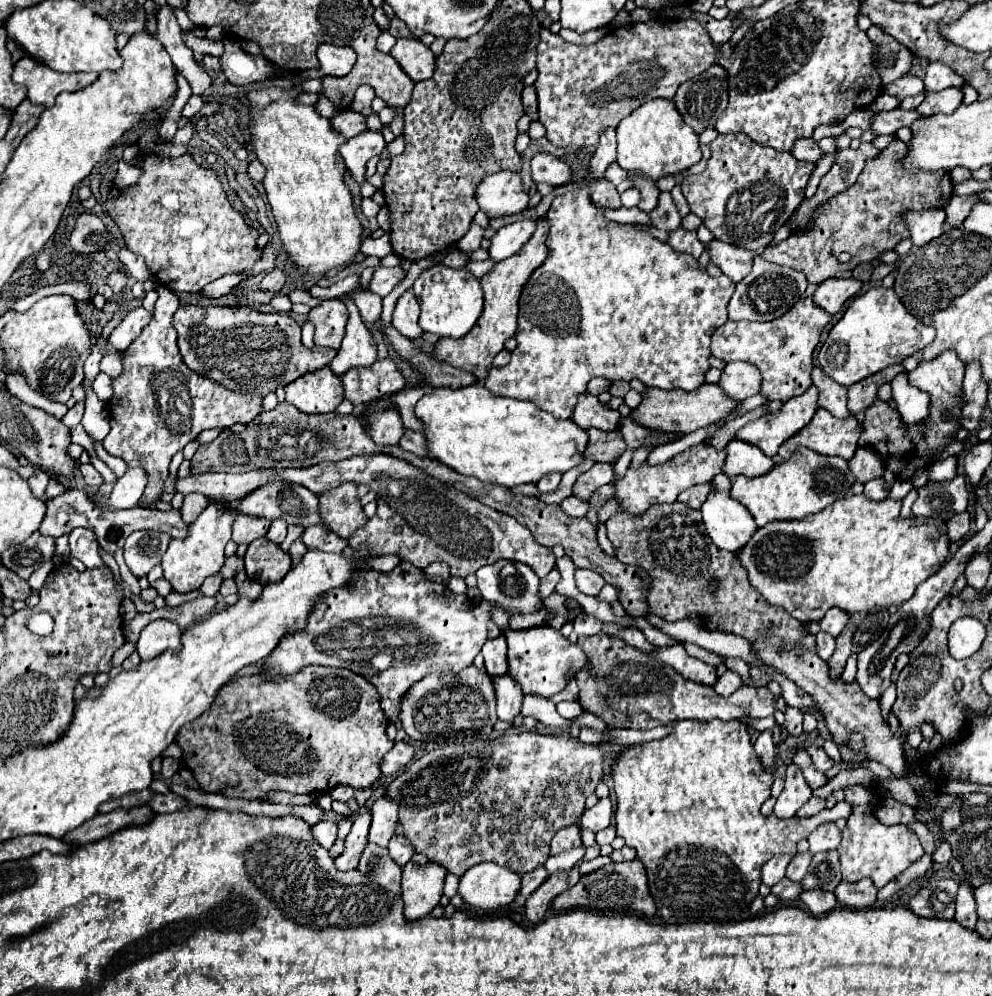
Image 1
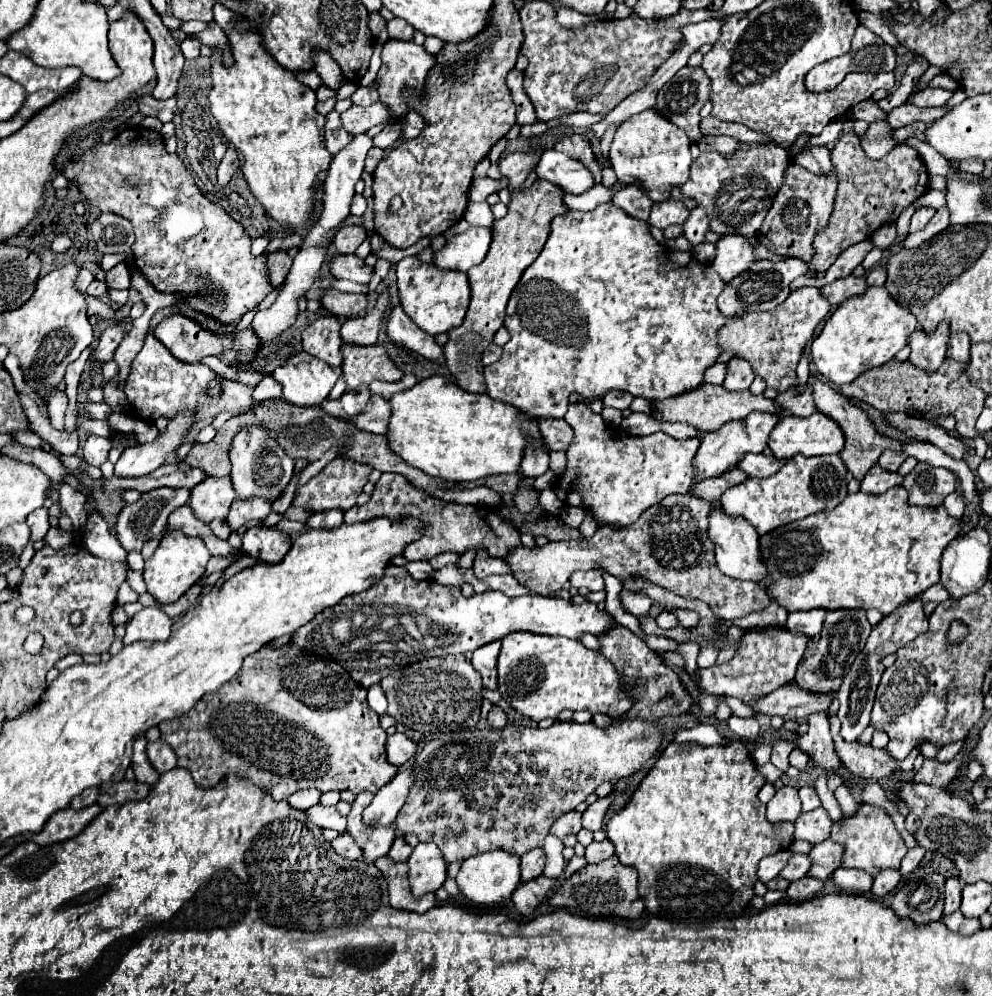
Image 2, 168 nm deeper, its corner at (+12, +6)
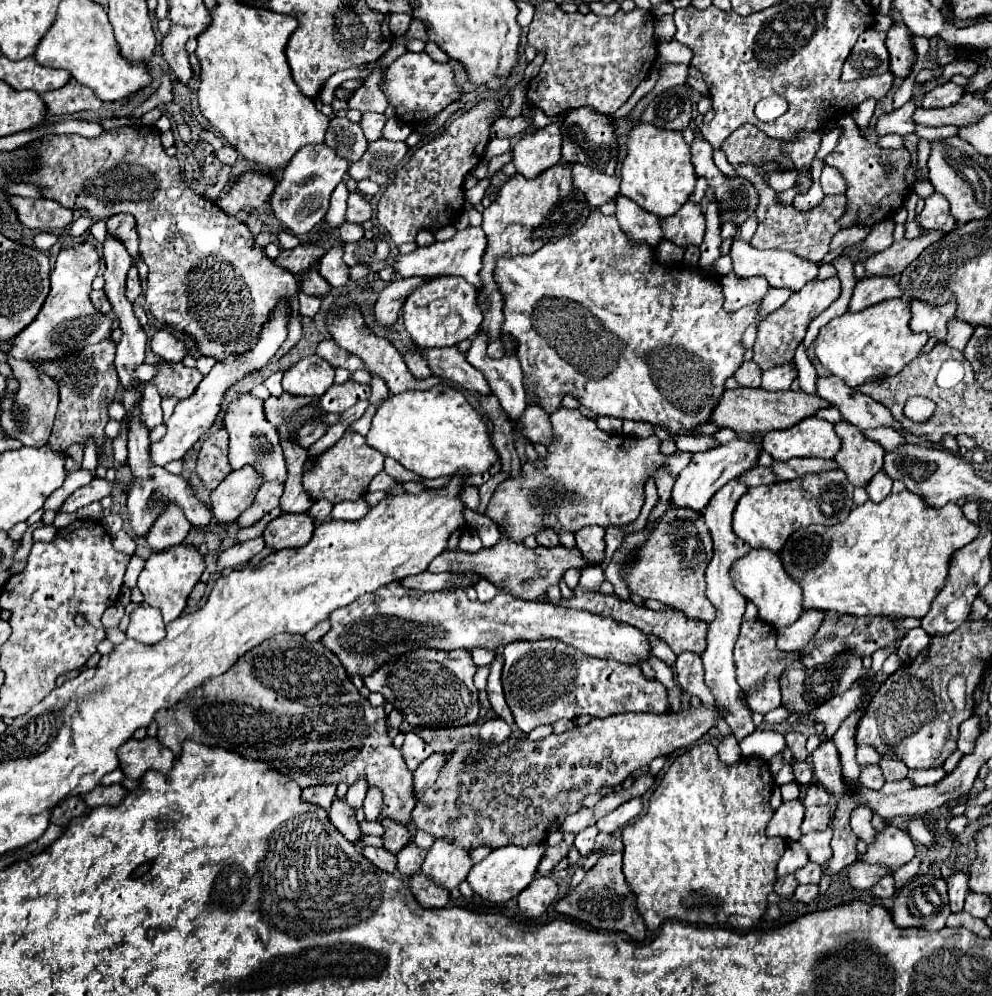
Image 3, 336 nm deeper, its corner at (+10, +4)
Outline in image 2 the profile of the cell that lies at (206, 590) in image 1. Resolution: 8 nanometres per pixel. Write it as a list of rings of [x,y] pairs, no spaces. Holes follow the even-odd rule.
[[[212,557],[212,559],[208,561],[206,575],[212,575],[212,573],[216,573],[216,571],[224,571],[230,563],[232,563],[232,561],[230,561],[230,559],[226,559],[226,557]]]

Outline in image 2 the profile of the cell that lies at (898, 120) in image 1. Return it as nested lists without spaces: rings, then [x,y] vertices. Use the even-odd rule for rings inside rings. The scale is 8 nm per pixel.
[[[906,101],[904,105],[892,109],[888,115],[886,115],[886,123],[896,129],[896,127],[904,127],[908,123],[914,123],[914,121],[924,121],[924,123],[930,123],[930,121],[936,121],[938,115],[946,113],[948,109],[946,107],[936,107],[936,109],[920,109],[916,105],[912,105],[910,101]]]

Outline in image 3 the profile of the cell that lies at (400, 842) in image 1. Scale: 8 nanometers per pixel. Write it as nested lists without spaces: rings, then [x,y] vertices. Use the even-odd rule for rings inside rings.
[[[410,843],[408,847],[404,847],[404,851],[398,853],[398,871],[402,877],[410,877],[416,875],[424,863],[426,857],[426,849],[416,847],[414,843]]]

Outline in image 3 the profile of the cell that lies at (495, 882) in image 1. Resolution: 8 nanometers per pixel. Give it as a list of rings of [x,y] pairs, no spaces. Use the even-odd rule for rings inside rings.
[[[504,845],[494,849],[484,861],[476,863],[468,875],[470,887],[488,901],[502,903],[512,897],[516,897],[520,891],[524,891],[532,879],[536,877],[536,869],[540,865],[540,859],[544,857],[544,845],[530,845],[530,847],[516,847],[516,845]]]

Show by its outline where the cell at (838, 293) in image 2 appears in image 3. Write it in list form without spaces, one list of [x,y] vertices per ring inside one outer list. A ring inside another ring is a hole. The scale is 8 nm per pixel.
[[[868,277],[860,279],[854,287],[854,295],[850,299],[850,311],[862,311],[880,301],[902,297],[900,285],[892,277]]]

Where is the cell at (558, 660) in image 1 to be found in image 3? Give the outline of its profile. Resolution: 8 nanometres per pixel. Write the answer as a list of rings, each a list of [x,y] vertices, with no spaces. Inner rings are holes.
[[[556,639],[540,641],[514,641],[502,649],[504,669],[502,687],[506,693],[506,703],[512,709],[516,725],[530,733],[538,725],[554,725],[558,719],[574,719],[580,715],[590,715],[594,719],[604,719],[618,713],[666,713],[668,711],[668,691],[660,681],[648,681],[640,667],[624,667],[612,659],[592,659],[584,651],[574,649],[568,643]]]

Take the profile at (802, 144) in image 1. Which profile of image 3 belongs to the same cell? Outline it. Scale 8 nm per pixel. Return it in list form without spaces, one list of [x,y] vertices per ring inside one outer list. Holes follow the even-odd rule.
[[[828,165],[822,171],[820,185],[822,185],[822,191],[826,195],[844,195],[846,193],[846,181],[844,181],[844,177],[840,175],[840,171],[836,171],[834,167],[828,167]]]

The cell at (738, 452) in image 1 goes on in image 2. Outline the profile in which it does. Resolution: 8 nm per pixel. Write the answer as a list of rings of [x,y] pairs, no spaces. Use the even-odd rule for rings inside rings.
[[[746,453],[744,459],[740,459],[736,463],[738,469],[742,469],[744,473],[748,473],[748,477],[768,477],[774,475],[786,461],[776,459],[776,457],[766,457],[766,455],[752,455]]]

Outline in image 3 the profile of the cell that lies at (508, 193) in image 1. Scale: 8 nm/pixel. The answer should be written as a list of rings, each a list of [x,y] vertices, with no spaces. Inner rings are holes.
[[[554,121],[544,129],[524,135],[514,145],[512,149],[514,165],[518,173],[522,173],[526,179],[538,177],[542,171],[560,161],[560,151],[562,151],[560,125],[562,121]]]

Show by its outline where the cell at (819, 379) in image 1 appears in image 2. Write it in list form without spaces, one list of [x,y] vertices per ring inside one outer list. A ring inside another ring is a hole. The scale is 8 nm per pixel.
[[[810,375],[808,385],[810,385],[810,389],[812,389],[812,399],[814,399],[814,403],[816,403],[818,411],[820,411],[820,413],[824,413],[824,415],[828,415],[830,419],[834,419],[834,421],[842,427],[844,437],[846,437],[846,445],[844,445],[844,449],[842,449],[840,457],[844,459],[844,463],[846,463],[848,471],[850,471],[856,479],[862,479],[862,477],[866,475],[866,471],[868,471],[868,469],[878,461],[878,457],[882,455],[882,451],[884,451],[886,447],[902,451],[902,441],[892,439],[892,437],[880,437],[880,435],[876,433],[876,429],[872,427],[872,423],[868,421],[866,413],[864,413],[862,409],[854,407],[846,397],[842,397],[840,393],[836,393],[830,385],[822,383],[822,381],[820,381],[820,379],[816,379],[814,375]]]

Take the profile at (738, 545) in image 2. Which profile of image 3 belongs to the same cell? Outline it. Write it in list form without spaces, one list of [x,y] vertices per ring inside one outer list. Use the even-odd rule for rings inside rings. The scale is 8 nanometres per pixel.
[[[752,549],[744,559],[740,559],[732,569],[732,581],[736,589],[758,607],[758,619],[772,627],[788,627],[804,611],[800,585],[784,571],[780,557],[768,549]]]

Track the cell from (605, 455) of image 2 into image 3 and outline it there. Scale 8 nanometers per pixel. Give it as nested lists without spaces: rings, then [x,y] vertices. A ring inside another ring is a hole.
[[[558,409],[550,415],[550,421],[554,439],[548,445],[548,453],[524,463],[518,477],[500,483],[486,507],[486,515],[498,525],[500,533],[516,543],[544,529],[578,533],[588,525],[600,525],[604,529],[630,525],[644,505],[644,483],[648,475],[654,475],[660,465],[666,465],[678,475],[692,457],[690,453],[662,455],[656,435],[648,439],[626,435],[626,445],[614,441],[610,433],[600,431],[578,409]]]

